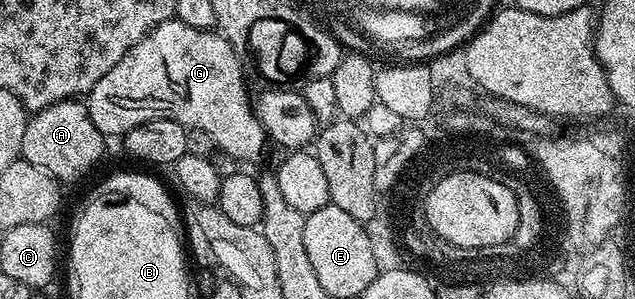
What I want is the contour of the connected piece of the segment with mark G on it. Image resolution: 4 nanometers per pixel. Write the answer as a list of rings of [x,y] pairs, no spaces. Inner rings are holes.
[[[178,20],[163,22],[97,80],[85,105],[93,124],[105,136],[122,136],[154,118],[168,118],[188,130],[209,132],[216,147],[229,157],[255,162],[263,154],[265,133],[252,95],[247,95],[243,61],[214,29],[198,30]]]

